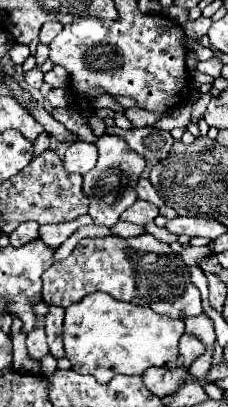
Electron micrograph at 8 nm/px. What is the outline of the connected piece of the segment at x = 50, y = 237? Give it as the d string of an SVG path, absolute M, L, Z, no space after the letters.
M82 215L82 217L78 217L76 221L68 221L68 223L62 223L62 225L42 225L42 227L40 227L40 239L42 239L50 249L56 249L56 247L60 247L78 227L84 227L84 225L92 225L92 217L90 217L90 215Z

